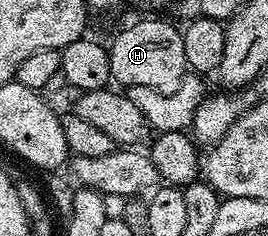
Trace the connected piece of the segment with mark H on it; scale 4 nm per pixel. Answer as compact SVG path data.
M137 21L129 25L108 46L111 78L121 87L151 87L157 93L176 91L183 83L187 66L183 55L181 29L169 21Z

